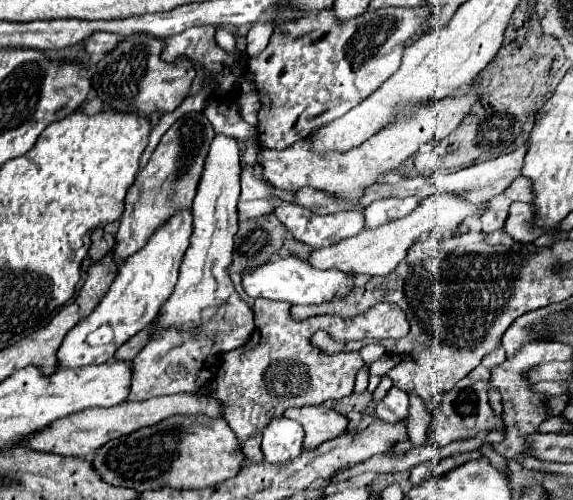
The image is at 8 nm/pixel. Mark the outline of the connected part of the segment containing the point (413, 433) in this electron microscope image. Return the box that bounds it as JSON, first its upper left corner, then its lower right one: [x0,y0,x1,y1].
[408,395,432,446]

